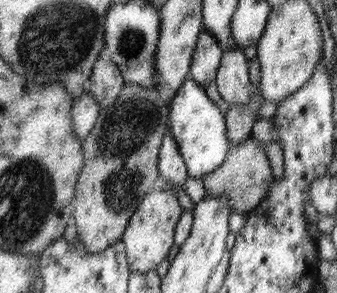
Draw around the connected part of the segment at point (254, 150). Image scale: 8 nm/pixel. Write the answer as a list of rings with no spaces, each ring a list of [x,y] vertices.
[[[249,137],[238,145],[231,145],[222,167],[216,169],[214,173],[209,173],[206,179],[202,179],[208,190],[207,195],[227,195],[227,204],[234,212],[251,212],[257,208],[264,196],[267,196],[269,187],[276,182],[272,175],[270,159],[259,143],[262,142]]]

